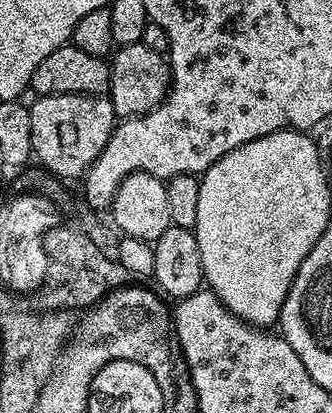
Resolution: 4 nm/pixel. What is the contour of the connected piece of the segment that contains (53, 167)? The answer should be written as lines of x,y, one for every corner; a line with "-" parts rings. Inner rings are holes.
46,94
29,103
33,157
63,180
83,177
111,138
117,114
109,97
86,94

